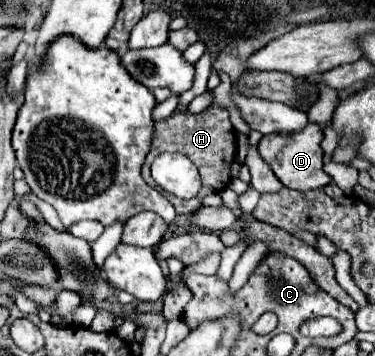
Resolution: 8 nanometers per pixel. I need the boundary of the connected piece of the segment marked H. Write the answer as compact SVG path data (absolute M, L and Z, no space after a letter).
M212 105L212 107L208 107L206 111L202 111L198 115L190 115L186 111L176 111L168 119L156 123L154 125L154 135L152 135L152 147L150 147L150 153L146 155L146 161L142 165L142 177L152 187L156 187L156 183L150 177L150 165L152 165L154 157L164 153L164 151L186 155L190 161L196 163L196 167L200 171L202 191L194 199L188 199L188 201L186 199L176 199L168 191L164 191L166 199L174 205L178 215L190 215L190 213L194 213L196 209L202 207L202 199L206 195L220 193L230 183L230 163L236 157L236 131L234 131L234 127L228 119L228 111L218 107L218 105Z

